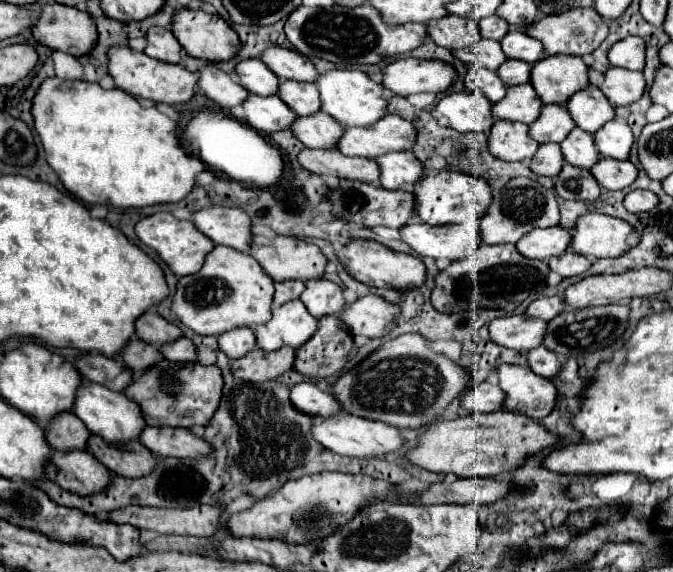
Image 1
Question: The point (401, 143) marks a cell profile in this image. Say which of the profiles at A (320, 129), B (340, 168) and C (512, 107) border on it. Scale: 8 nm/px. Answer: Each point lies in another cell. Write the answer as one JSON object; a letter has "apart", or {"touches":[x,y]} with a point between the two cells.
{"A":{"touches":[339,137]},"B":{"touches":[353,155]},"C":"apart"}

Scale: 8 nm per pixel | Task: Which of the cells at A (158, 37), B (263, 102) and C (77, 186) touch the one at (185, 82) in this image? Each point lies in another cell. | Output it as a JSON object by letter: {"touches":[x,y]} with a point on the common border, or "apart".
{"A":{"touches":[159,59]},"B":"apart","C":{"touches":[126,91]}}

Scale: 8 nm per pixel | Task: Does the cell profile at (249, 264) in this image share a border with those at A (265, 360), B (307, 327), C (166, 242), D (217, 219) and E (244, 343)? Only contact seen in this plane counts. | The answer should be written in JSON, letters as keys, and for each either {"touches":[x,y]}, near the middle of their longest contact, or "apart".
{"A":"apart","B":{"touches":[265,321]},"C":{"touches":[201,265]},"D":{"touches":[232,247]},"E":{"touches":[234,327]}}

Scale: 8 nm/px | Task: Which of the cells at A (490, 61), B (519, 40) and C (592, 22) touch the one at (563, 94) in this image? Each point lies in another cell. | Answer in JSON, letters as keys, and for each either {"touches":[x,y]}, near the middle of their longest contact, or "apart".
{"A":"apart","B":{"touches":[536,60]},"C":{"touches":[563,53]}}

